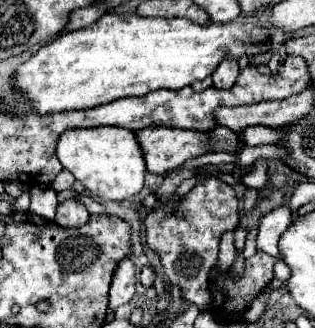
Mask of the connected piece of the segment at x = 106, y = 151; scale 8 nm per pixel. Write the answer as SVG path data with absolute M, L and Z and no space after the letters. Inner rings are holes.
M96 127L96 129L68 129L60 135L56 155L64 169L68 169L76 181L94 197L124 201L142 191L146 163L138 147L136 135L124 127Z

